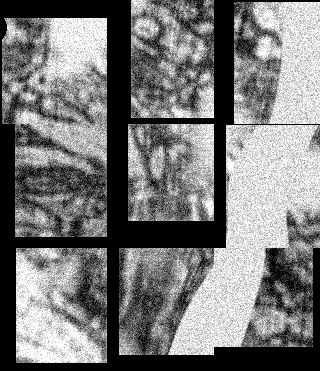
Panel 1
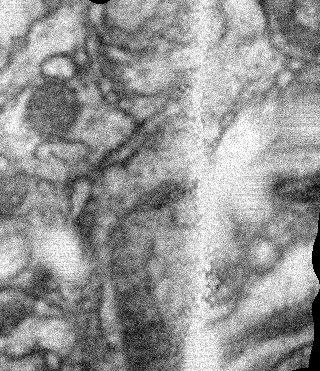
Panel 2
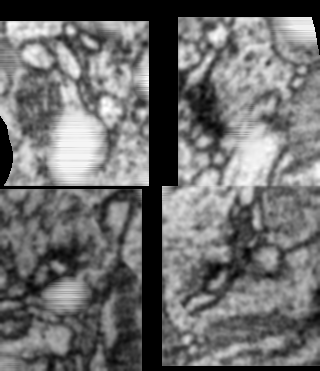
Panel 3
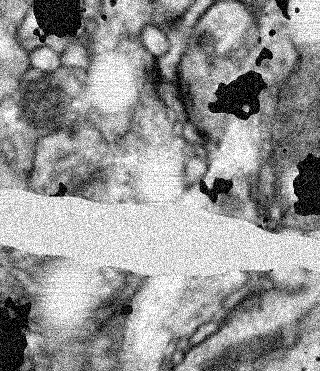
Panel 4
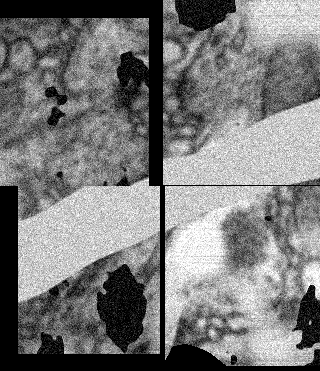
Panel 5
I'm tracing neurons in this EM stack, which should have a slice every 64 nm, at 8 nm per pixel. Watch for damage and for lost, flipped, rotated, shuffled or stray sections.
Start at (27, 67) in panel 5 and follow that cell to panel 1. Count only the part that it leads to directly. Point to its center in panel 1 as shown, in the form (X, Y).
(263, 48)

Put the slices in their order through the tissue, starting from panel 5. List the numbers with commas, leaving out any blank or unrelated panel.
5, 4, 3, 2, 1

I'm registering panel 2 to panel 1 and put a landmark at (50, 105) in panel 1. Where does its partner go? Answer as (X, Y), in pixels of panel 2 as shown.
(264, 80)

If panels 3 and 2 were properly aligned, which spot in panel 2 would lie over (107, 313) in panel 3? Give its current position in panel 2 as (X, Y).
(109, 307)

